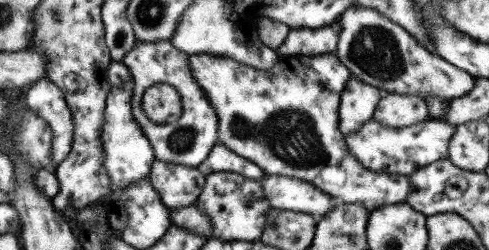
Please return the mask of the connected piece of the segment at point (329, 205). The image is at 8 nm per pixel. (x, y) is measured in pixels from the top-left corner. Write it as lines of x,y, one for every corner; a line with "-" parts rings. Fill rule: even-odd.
266,175
259,183
267,202
281,211
301,212
317,218
332,212
339,201
313,184
289,176

